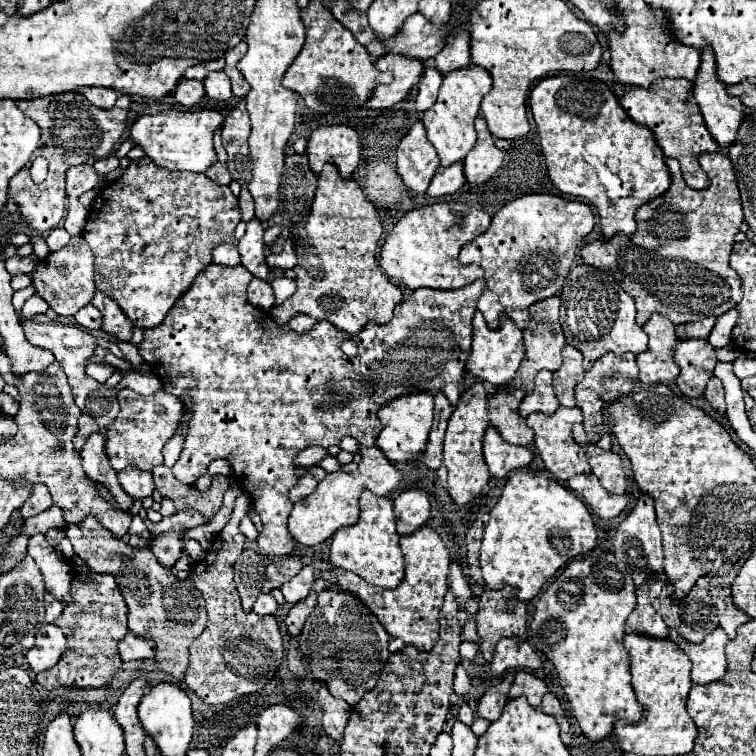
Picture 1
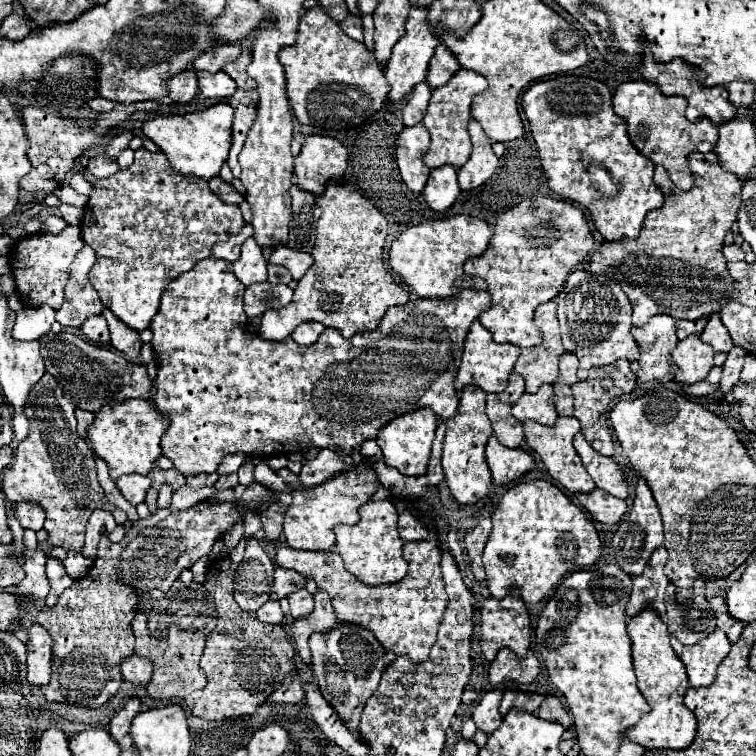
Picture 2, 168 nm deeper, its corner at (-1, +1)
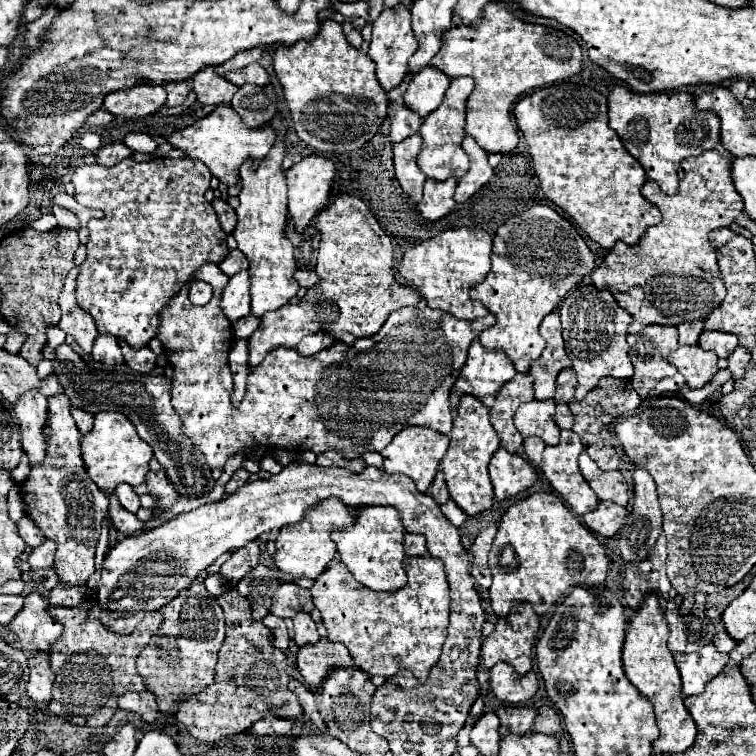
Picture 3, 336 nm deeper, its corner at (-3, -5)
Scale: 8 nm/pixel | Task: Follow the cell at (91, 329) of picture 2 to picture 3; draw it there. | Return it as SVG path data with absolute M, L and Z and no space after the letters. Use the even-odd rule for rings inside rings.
M99 334L97 336L91 356L93 356L95 362L103 362L103 364L123 364L125 362L117 338L113 338L109 334Z

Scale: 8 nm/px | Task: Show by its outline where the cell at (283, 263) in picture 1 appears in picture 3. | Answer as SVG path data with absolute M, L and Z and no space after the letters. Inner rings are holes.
M297 270L295 272L295 280L303 286L303 288L311 288L313 284L317 284L319 282L319 276L313 272L313 270Z

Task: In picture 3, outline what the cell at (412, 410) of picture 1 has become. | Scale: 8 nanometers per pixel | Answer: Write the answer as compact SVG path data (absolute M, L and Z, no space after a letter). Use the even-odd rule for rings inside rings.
M409 426L405 430L401 430L401 434L397 434L397 438L393 438L393 442L381 452L383 462L385 462L385 472L399 472L409 476L415 484L419 492L427 492L427 488L431 486L435 474L437 474L437 466L443 458L443 454L447 452L449 446L449 438L445 434L439 434L435 430L429 428L417 428L417 426Z

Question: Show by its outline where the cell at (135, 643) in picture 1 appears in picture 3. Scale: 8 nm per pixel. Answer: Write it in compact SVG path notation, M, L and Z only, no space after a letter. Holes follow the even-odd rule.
M145 690L145 692L125 692L119 698L119 708L139 714L149 724L153 724L157 720L157 714L159 714L157 698L149 690Z

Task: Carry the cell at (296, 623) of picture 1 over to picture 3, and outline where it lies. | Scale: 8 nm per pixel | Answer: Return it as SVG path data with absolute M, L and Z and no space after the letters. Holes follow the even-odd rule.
M319 640L313 646L303 646L297 654L297 668L311 688L319 688L335 668L351 668L353 660L345 646Z

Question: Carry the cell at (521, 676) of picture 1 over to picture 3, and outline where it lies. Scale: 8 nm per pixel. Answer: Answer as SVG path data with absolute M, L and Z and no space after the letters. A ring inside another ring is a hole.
M501 706L495 710L495 714L501 720L499 734L525 734L531 730L533 720L535 720L535 710L533 708L523 708L523 706Z

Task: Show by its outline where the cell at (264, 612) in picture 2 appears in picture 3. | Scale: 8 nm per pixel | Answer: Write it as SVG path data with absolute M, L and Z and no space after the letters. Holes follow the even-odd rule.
M267 614L267 616L263 618L263 624L271 630L273 644L275 644L281 652L285 652L287 646L289 646L289 636L287 636L287 626L285 626L285 622L283 622L281 618L273 616L273 614Z

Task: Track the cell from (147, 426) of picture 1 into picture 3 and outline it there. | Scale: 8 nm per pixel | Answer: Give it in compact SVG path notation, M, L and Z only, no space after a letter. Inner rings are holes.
M99 412L95 414L95 422L93 422L93 430L89 434L85 434L81 438L81 452L83 452L83 462L85 462L85 470L89 474L89 478L103 490L103 492L113 492L115 486L119 486L121 482L129 484L129 486L139 486L145 482L145 474L149 472L149 460L153 458L153 450L151 446L139 438L135 426L125 418L125 414L121 412Z

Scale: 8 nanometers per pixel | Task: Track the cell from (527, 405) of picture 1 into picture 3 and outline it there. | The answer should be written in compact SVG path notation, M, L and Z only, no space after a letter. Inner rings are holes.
M533 400L527 404L521 404L515 412L515 426L523 438L537 436L545 444L557 444L559 442L559 428L553 420L555 416L555 402L553 400Z

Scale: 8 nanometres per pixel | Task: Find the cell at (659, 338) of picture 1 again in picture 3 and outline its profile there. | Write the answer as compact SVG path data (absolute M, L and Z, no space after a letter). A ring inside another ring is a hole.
M647 326L639 334L629 334L627 344L629 358L635 368L631 384L641 398L647 398L661 378L677 374L677 368L667 360L669 352L679 346L675 326Z

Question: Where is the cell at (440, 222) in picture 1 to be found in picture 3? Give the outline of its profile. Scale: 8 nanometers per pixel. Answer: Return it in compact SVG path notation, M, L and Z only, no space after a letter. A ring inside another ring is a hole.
M453 228L407 250L399 264L399 274L419 290L429 308L439 308L459 320L485 318L487 308L481 302L473 302L469 290L489 274L491 246L491 236L481 228Z

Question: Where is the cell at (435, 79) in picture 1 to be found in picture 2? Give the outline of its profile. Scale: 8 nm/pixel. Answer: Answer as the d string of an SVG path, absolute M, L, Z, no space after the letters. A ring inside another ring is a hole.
M421 82L413 88L411 92L411 100L407 102L405 110L403 110L403 124L405 126L415 126L423 120L425 116L425 110L429 106L429 100L431 100L431 86L427 82Z

